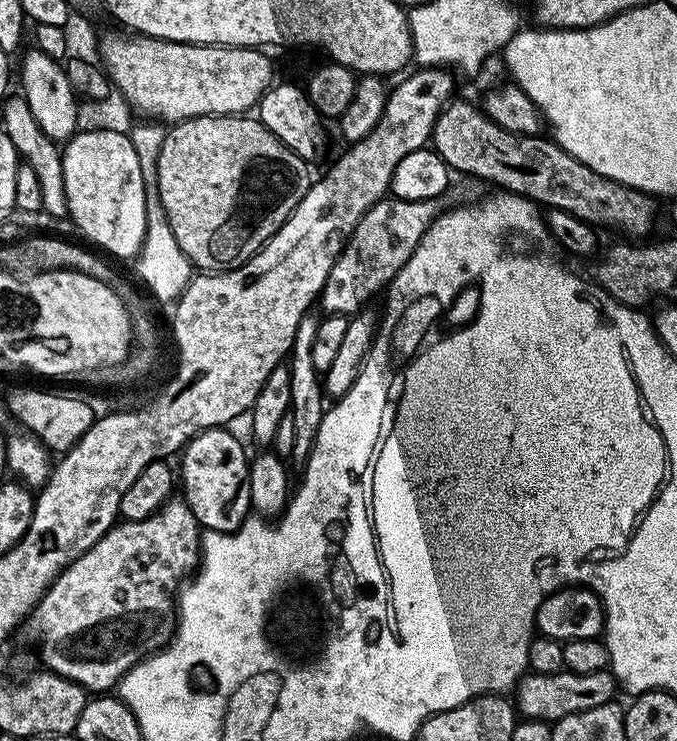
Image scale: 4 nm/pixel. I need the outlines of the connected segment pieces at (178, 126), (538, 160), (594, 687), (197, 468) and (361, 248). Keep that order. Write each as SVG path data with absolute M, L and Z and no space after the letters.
M248 114L199 116L173 123L165 131L162 150L158 154L156 185L162 202L162 210L166 210L166 222L170 222L170 230L174 230L174 238L178 238L178 246L182 250L182 254L186 254L186 258L191 260L197 269L203 270L205 273L229 272L245 264L281 228L286 222L286 218L290 218L290 214L296 209L298 202L302 202L302 198L308 193L308 188L314 183L314 176L308 173L308 168L310 168L309 161L291 152L279 138L270 134L268 127L259 118L253 118Z
M459 98L453 99L440 111L440 117L432 131L430 141L435 152L448 163L453 173L464 172L465 177L475 178L477 181L493 180L503 191L511 192L513 196L522 196L545 209L557 208L574 214L574 218L585 220L586 223L604 228L617 228L625 232L628 238L644 238L652 228L652 219L656 216L657 201L649 193L641 192L635 186L627 188L619 184L619 179L605 174L603 171L591 168L583 164L578 158L566 154L562 146L558 146L555 140L547 135L523 136L514 134L510 130L502 130L488 115L479 107L467 104Z
M605 670L602 672L595 672L594 674L582 674L579 676L577 672L562 671L555 672L554 674L538 674L532 672L520 677L515 689L514 707L521 717L530 720L542 720L545 722L555 722L566 718L570 714L578 714L582 710L594 710L594 706L602 706L603 704L613 703L614 697L612 696L618 692L618 685L615 676L611 671Z
M227 427L208 428L196 435L179 453L178 480L184 483L182 499L190 506L201 529L209 532L237 532L249 519L250 478L249 453L244 453L240 440Z
M385 198L379 200L358 222L358 226L352 231L352 237L344 247L344 253L334 262L334 270L330 270L330 278L326 278L326 286L318 297L319 307L324 307L325 313L334 316L351 317L369 303L371 296L376 296L385 291L392 283L394 277L406 266L412 251L418 246L420 239L426 234L429 228L441 212L445 211L446 204L443 199L438 200L397 200Z

